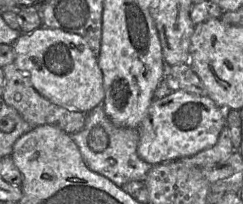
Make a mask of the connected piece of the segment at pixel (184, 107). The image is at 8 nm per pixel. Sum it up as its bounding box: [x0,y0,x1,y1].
[139,90,226,165]

